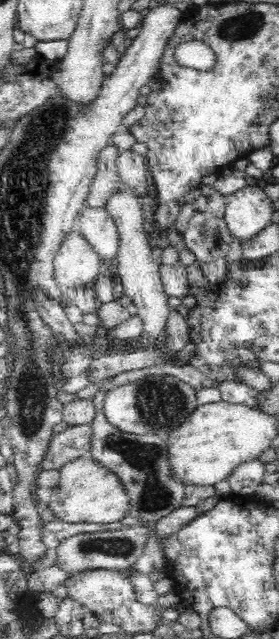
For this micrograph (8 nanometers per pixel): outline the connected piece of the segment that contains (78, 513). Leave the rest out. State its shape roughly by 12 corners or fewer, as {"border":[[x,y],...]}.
{"border":[[79,458],[62,465],[48,509],[64,523],[119,521],[118,478]]}

